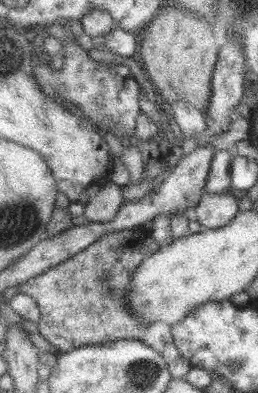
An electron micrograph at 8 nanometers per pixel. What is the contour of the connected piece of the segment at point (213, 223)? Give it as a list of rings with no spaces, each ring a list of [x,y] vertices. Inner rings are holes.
[[[230,193],[204,194],[195,208],[197,219],[203,229],[219,229],[240,213],[240,200]]]

